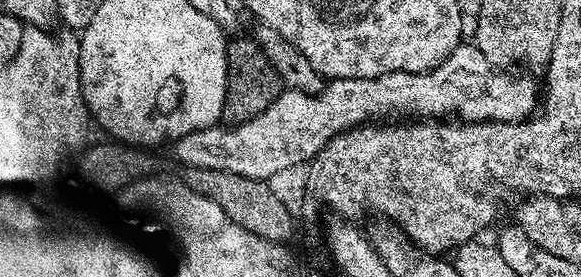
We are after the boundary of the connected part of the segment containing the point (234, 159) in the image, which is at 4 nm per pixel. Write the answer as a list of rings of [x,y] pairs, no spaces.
[[[459,43],[452,51],[452,55],[444,59],[444,63],[423,73],[392,71],[379,77],[357,77],[343,81],[334,79],[323,84],[322,90],[318,93],[283,88],[282,94],[260,115],[231,125],[219,123],[211,125],[208,129],[192,131],[173,142],[174,153],[186,164],[196,165],[199,170],[220,169],[252,179],[270,181],[277,173],[286,173],[297,165],[305,166],[334,136],[348,129],[389,118],[386,117],[389,113],[415,113],[413,116],[418,119],[446,119],[456,115],[452,113],[459,113],[457,116],[463,122],[524,121],[530,117],[540,105],[537,83],[530,77],[509,77],[510,73],[506,71],[482,73],[484,62],[481,51],[474,43],[466,44]]]

